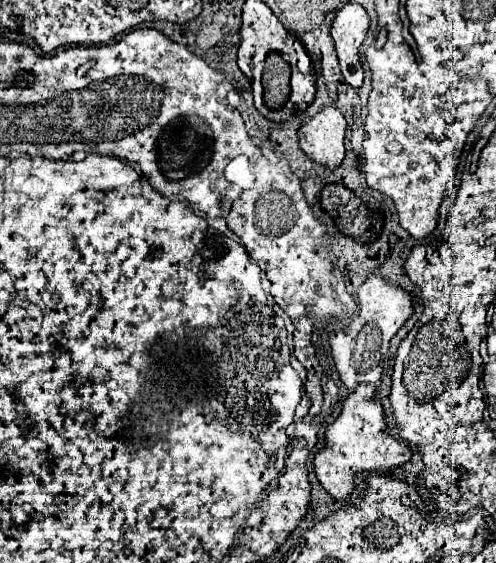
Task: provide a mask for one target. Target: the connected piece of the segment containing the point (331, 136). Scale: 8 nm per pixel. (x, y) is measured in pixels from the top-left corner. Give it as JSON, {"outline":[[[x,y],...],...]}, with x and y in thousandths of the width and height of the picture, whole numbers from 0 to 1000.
{"outline":[[[659,187],[603,226],[603,258],[631,286],[675,297],[696,279],[696,226],[692,201]]]}

